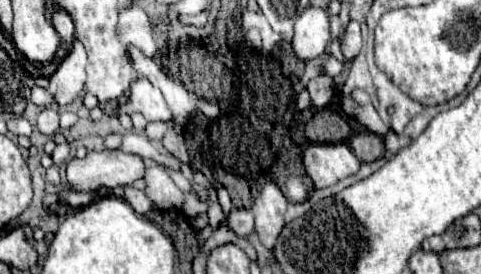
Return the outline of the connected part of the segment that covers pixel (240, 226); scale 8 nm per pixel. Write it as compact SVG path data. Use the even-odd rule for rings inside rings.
M233 209L229 213L227 221L229 221L229 227L241 237L247 237L253 231L253 221L251 221L251 211L249 209Z

